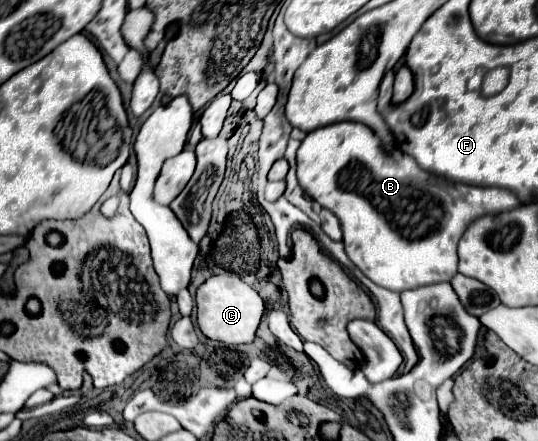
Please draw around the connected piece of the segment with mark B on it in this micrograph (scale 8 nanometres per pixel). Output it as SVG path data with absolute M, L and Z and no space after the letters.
M353 121L333 123L307 133L297 149L297 179L311 199L325 209L335 211L341 219L345 251L363 275L373 283L399 293L405 289L451 281L451 277L457 275L457 243L467 229L467 223L479 215L503 213L519 207L519 197L513 191L453 183L419 169L407 153L391 151L391 155L387 155L379 137L367 125Z

